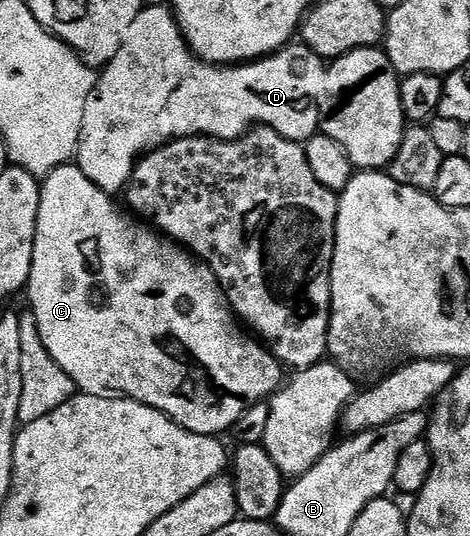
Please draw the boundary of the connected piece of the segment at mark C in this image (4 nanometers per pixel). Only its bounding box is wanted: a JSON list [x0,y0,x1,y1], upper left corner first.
[27,164,283,436]

